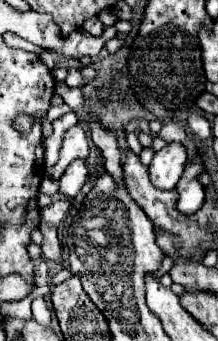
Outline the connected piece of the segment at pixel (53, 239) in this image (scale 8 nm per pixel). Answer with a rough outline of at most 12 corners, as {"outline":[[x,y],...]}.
{"outline":[[39,224],[45,240],[41,244],[43,256],[49,262],[59,262],[63,252],[57,240],[57,230]]}

